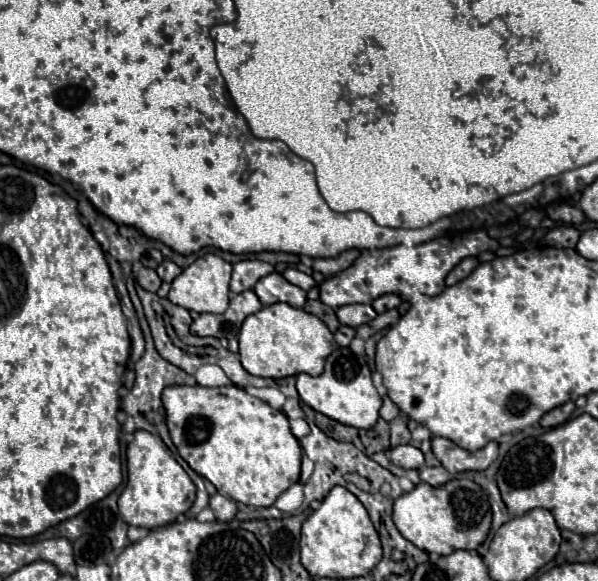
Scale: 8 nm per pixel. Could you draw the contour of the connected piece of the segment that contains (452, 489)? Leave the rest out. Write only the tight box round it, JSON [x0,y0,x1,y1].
[392,479,492,555]

